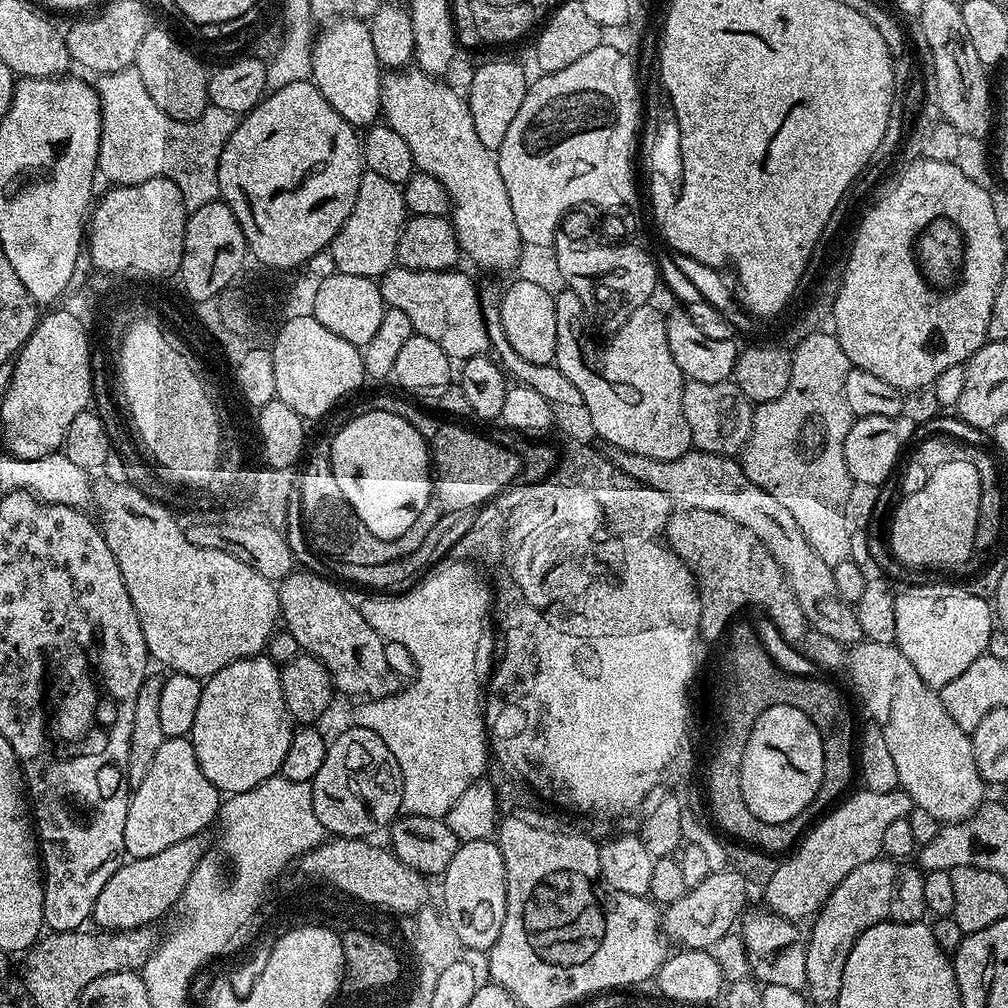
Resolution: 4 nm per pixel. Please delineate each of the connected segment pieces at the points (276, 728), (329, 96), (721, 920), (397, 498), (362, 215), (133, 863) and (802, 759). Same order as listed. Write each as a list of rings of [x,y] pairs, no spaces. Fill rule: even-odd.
[[[267,655],[251,656],[245,660],[230,662],[230,666],[218,670],[218,674],[207,677],[203,686],[198,714],[190,733],[198,766],[202,766],[202,774],[206,774],[206,778],[210,778],[210,782],[222,794],[254,790],[254,786],[279,773],[282,758],[286,758],[286,750],[290,750],[294,724],[282,698],[280,668]]]
[[[336,18],[325,28],[328,29],[315,37],[312,46],[312,83],[346,122],[354,126],[377,123],[381,115],[382,65],[378,62],[378,54],[374,54],[367,23],[360,18]]]
[[[725,869],[722,872],[711,872],[702,882],[698,882],[698,886],[687,889],[682,898],[678,898],[678,902],[667,905],[663,909],[660,916],[660,930],[661,933],[669,941],[671,939],[676,946],[679,946],[684,950],[708,950],[713,945],[720,942],[731,930],[734,928],[733,924],[739,921],[739,918],[743,915],[746,904],[746,891],[748,891],[748,885],[740,874],[733,872],[731,869]]]
[[[367,411],[342,425],[336,437],[330,440],[332,473],[338,482],[338,490],[342,490],[346,502],[350,502],[364,523],[364,531],[383,540],[393,540],[406,534],[406,530],[429,511],[428,500],[430,504],[434,496],[434,473],[430,467],[428,442],[419,427],[406,422],[406,418],[398,418],[393,412]]]
[[[366,170],[360,179],[354,210],[330,245],[332,260],[336,263],[335,271],[373,278],[382,277],[396,264],[398,238],[409,216],[403,187],[378,173]]]
[[[199,832],[182,842],[174,842],[174,846],[161,850],[159,854],[150,854],[150,858],[129,859],[128,864],[121,863],[113,871],[110,882],[102,886],[102,894],[98,894],[98,902],[92,911],[95,927],[100,930],[127,930],[152,926],[155,925],[155,920],[162,919],[171,908],[173,911],[179,905],[180,895],[186,890],[186,882],[190,882],[190,874],[194,874],[198,862],[203,858],[204,851],[209,846],[210,840],[206,837],[204,832]]]
[[[767,713],[760,719],[760,725],[750,730],[740,762],[740,790],[750,814],[763,824],[785,824],[802,814],[818,794],[823,777],[820,732],[797,713]]]

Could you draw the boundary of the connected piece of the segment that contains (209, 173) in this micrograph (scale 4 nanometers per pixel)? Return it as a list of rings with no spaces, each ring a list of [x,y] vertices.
[[[127,67],[99,75],[94,82],[99,94],[100,113],[102,114],[102,134],[99,142],[99,175],[108,180],[107,183],[120,187],[122,185],[138,185],[151,178],[164,177],[175,183],[182,191],[183,204],[187,211],[204,206],[219,197],[220,187],[217,184],[217,168],[221,152],[239,124],[239,115],[222,107],[209,106],[195,120],[176,120],[158,109],[154,100],[147,93],[141,75],[134,67]]]

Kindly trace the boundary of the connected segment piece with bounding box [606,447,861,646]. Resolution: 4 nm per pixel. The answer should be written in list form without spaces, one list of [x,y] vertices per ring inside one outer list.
[[[613,447],[607,449],[606,455],[609,462],[630,478],[664,492],[679,507],[714,510],[714,514],[722,514],[726,518],[730,518],[730,522],[738,522],[738,526],[746,526],[746,530],[750,530],[750,534],[757,536],[758,542],[762,542],[762,546],[766,546],[766,550],[770,550],[774,562],[778,562],[802,614],[813,629],[827,634],[829,638],[834,638],[839,644],[845,646],[851,646],[861,639],[855,607],[848,604],[842,598],[842,594],[838,594],[838,585],[834,583],[831,566],[822,562],[822,558],[818,558],[814,546],[810,546],[810,542],[806,542],[806,534],[802,534],[798,522],[794,522],[794,514],[790,514],[790,510],[786,510],[786,506],[782,506],[782,502],[778,502],[778,498],[766,494],[766,490],[762,490],[762,486],[754,486],[754,482],[750,482],[750,478],[746,478],[743,463],[739,459],[710,454],[693,448],[676,459],[666,460],[647,458],[646,455],[634,454],[632,451]]]

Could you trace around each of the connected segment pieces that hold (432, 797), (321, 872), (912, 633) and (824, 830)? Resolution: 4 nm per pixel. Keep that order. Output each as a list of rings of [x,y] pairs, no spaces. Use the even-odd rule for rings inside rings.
[[[448,558],[429,568],[399,594],[364,594],[358,600],[362,618],[370,622],[372,629],[389,645],[401,644],[416,663],[416,681],[405,692],[400,690],[380,700],[357,703],[360,705],[354,720],[357,728],[374,730],[386,742],[390,754],[394,754],[404,783],[400,807],[410,816],[444,818],[466,788],[485,775],[488,760],[490,764],[482,693],[494,668],[492,647],[498,644],[494,635],[494,592],[480,581],[472,568],[475,567],[467,560]]]
[[[328,838],[317,848],[300,857],[301,877],[312,882],[323,882],[353,901],[372,904],[389,914],[416,912],[428,900],[424,889],[425,877],[406,866],[387,847],[379,848],[364,838]]]
[[[971,591],[952,592],[949,596],[927,596],[924,592],[896,592],[894,602],[894,622],[898,625],[896,631],[896,647],[906,654],[910,666],[918,670],[918,678],[931,688],[942,689],[946,682],[954,682],[958,674],[963,674],[970,662],[988,651],[990,634],[994,630],[994,608],[989,601],[972,595]]]
[[[902,790],[859,791],[853,791],[847,799],[821,816],[797,843],[794,851],[787,857],[789,860],[785,864],[777,863],[774,878],[770,878],[770,882],[762,888],[764,900],[768,903],[767,911],[771,915],[791,922],[807,921],[815,917],[828,901],[828,895],[838,886],[838,882],[842,882],[842,878],[846,878],[846,874],[850,874],[850,870],[858,870],[858,866],[881,855],[882,834],[891,824],[907,820],[912,813],[912,799]]]

